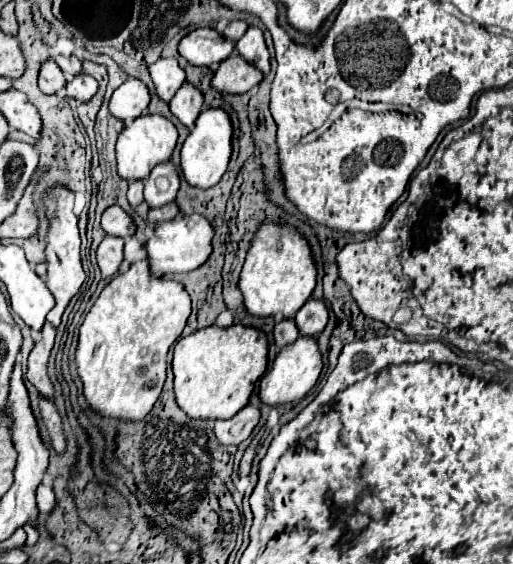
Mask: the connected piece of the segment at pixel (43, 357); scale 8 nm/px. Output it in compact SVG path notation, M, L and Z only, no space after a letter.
M44 324L42 330L40 330L42 338L34 344L30 356L28 356L28 380L36 386L36 390L46 396L46 398L52 398L54 396L54 388L52 388L52 382L46 374L46 368L48 368L48 356L50 356L50 350L54 346L54 336L56 336L56 330L52 324Z

